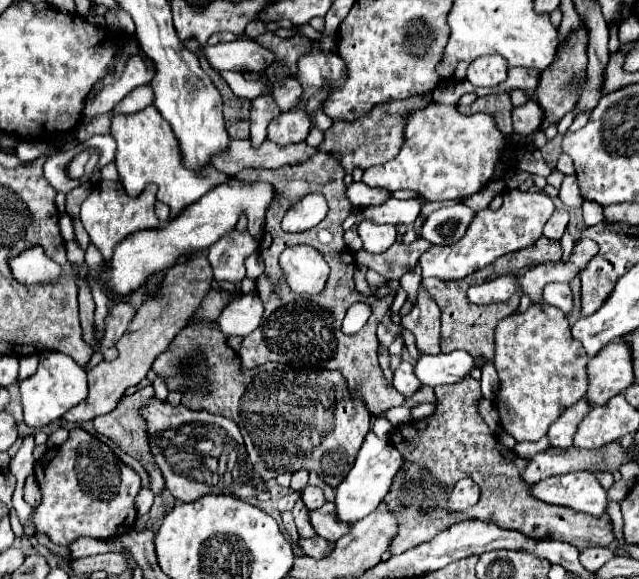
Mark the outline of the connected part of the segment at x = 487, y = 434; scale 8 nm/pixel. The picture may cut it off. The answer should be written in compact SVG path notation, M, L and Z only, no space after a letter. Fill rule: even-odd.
M468 376L458 384L438 386L436 398L438 414L394 428L390 438L406 458L406 466L398 472L384 498L388 510L400 514L400 530L390 546L392 554L420 546L422 542L432 540L438 532L464 520L492 522L498 528L518 530L532 538L546 534L552 540L574 544L578 550L588 546L606 546L616 552L618 542L608 516L590 516L564 506L550 506L538 502L538 498L530 494L530 484L522 482L522 470L526 470L528 460L520 458L514 450L504 448L478 412L478 402L482 400L478 380ZM460 478L472 478L480 486L480 502L462 512L448 512L448 494Z

